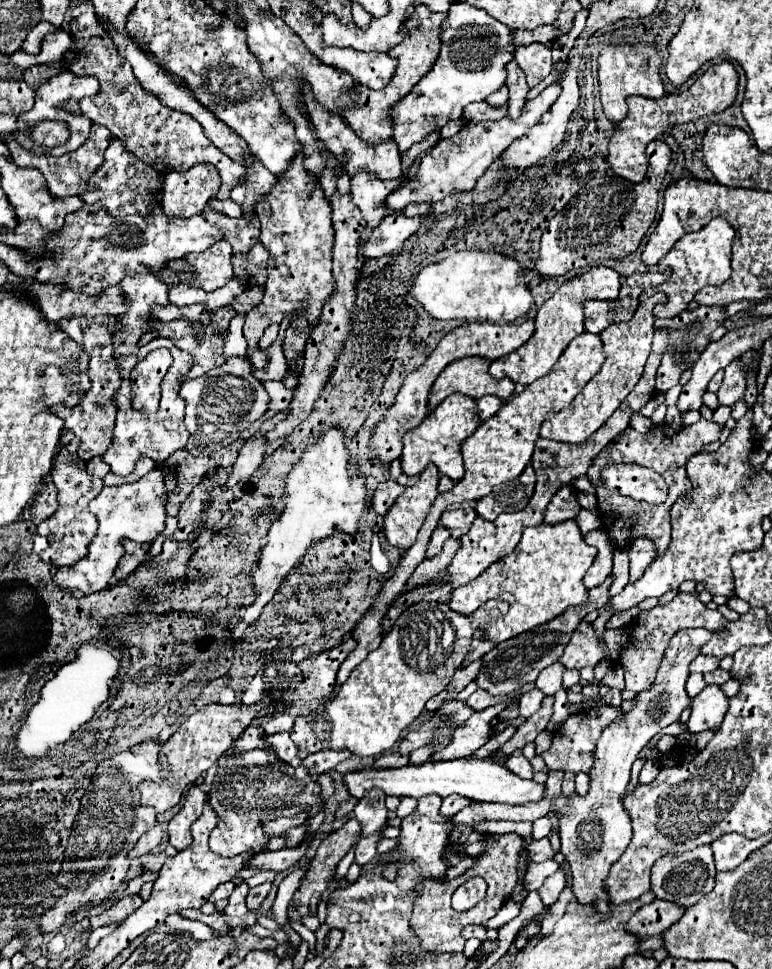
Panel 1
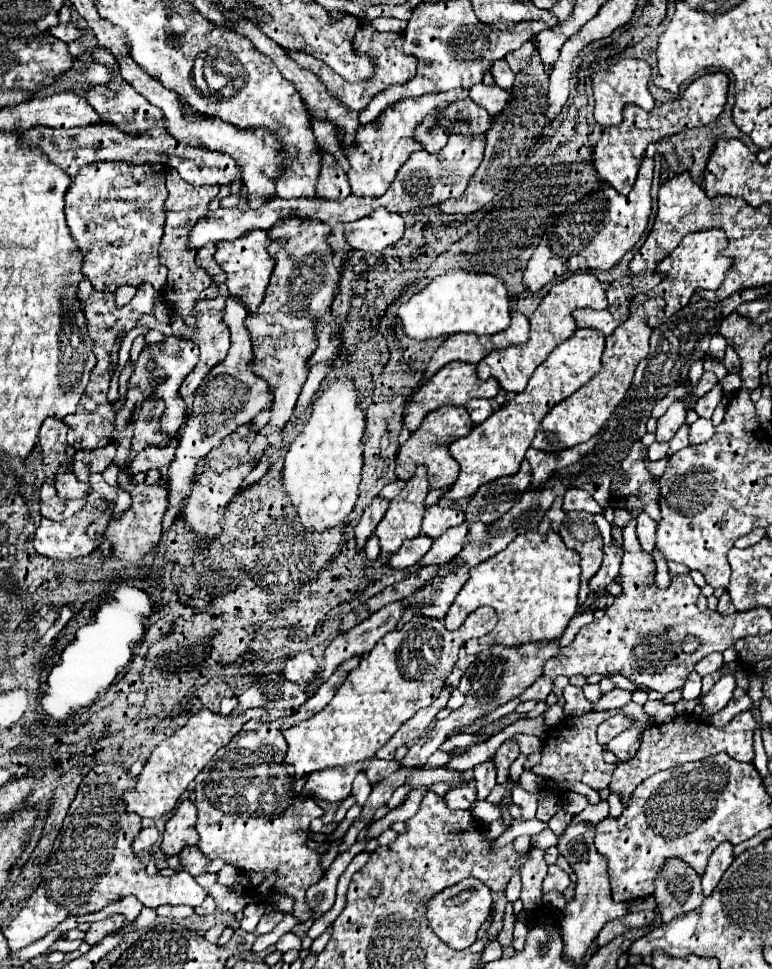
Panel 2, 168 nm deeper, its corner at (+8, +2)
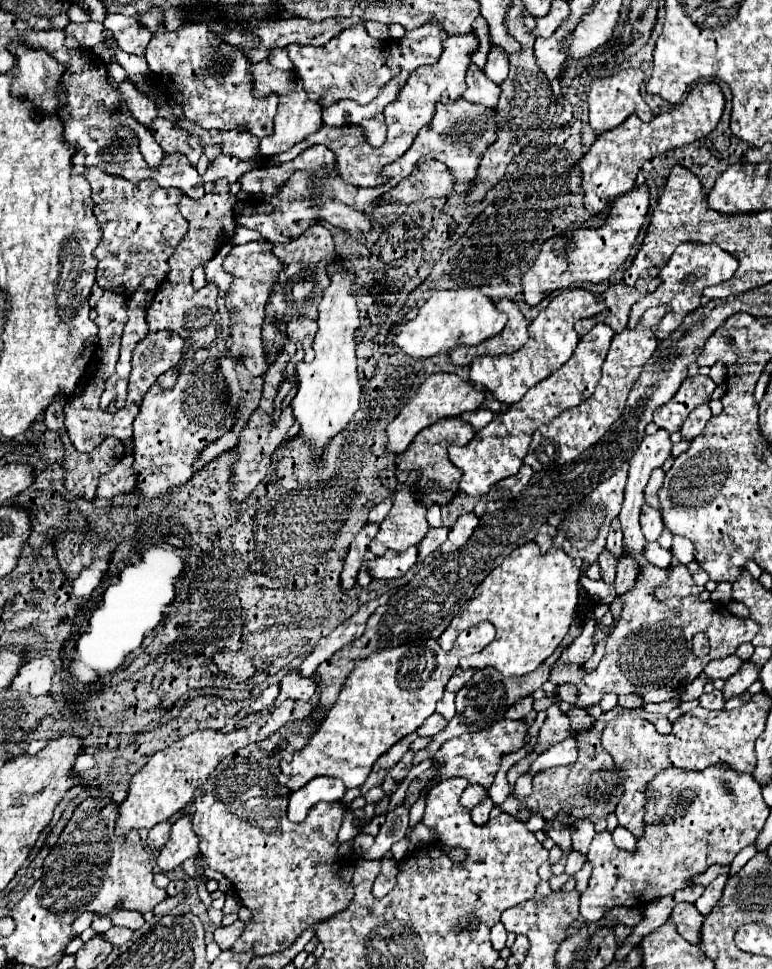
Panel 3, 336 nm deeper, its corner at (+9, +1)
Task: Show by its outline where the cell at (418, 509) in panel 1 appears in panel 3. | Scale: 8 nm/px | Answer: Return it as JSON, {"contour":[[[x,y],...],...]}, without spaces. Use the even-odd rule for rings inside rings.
{"contour":[[[402,487],[394,493],[394,505],[380,523],[380,531],[372,539],[370,551],[376,557],[382,557],[388,549],[406,551],[418,545],[428,529],[426,509],[416,497],[416,487]]]}

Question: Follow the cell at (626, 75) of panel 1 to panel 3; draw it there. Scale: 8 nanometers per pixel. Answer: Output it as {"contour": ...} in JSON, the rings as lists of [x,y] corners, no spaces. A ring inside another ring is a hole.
{"contour":[[[624,69],[612,77],[592,81],[592,87],[588,93],[588,109],[590,109],[590,127],[594,129],[596,135],[618,127],[620,123],[624,123],[634,113],[646,123],[652,119],[652,111],[640,95],[642,81],[644,81],[644,73],[640,69]]]}

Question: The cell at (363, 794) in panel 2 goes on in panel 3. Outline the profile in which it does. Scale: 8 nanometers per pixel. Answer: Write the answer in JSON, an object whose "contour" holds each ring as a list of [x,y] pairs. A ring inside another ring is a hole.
{"contour":[[[426,637],[356,661],[316,735],[290,763],[280,763],[282,773],[288,777],[286,787],[298,791],[310,779],[322,775],[342,779],[348,789],[360,787],[378,757],[404,735],[416,731],[436,711],[436,703],[442,699],[444,687],[456,667],[458,655],[444,651],[436,639]]]}

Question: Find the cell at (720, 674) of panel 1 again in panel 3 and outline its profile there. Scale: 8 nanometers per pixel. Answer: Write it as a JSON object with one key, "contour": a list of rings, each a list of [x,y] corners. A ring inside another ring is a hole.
{"contour":[[[714,689],[714,691],[710,691],[710,693],[704,693],[702,697],[700,697],[700,705],[704,707],[704,709],[712,709],[712,711],[720,711],[720,709],[724,709],[724,695],[722,695],[722,691],[718,691],[718,689]]]}

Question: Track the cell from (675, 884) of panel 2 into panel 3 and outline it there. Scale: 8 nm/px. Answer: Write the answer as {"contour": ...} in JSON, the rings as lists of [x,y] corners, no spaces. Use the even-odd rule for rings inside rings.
{"contour":[[[678,903],[672,909],[670,919],[676,923],[678,933],[692,945],[700,943],[700,931],[702,931],[702,919],[704,915],[694,907],[694,903]]]}

